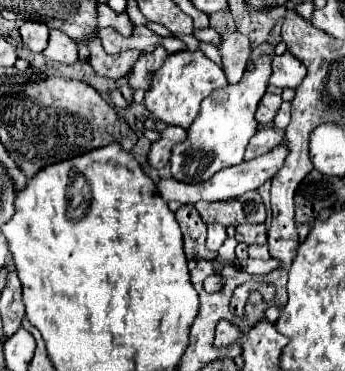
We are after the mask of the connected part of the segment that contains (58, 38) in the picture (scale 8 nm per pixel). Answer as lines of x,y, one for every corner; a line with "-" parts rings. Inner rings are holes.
50,30
50,44
44,50
44,56
56,62
74,64
78,60
78,44
70,36
58,30

